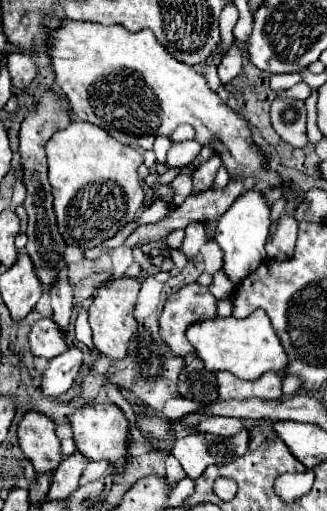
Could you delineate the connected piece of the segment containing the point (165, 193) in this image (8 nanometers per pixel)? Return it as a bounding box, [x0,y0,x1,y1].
[148,183,176,209]

